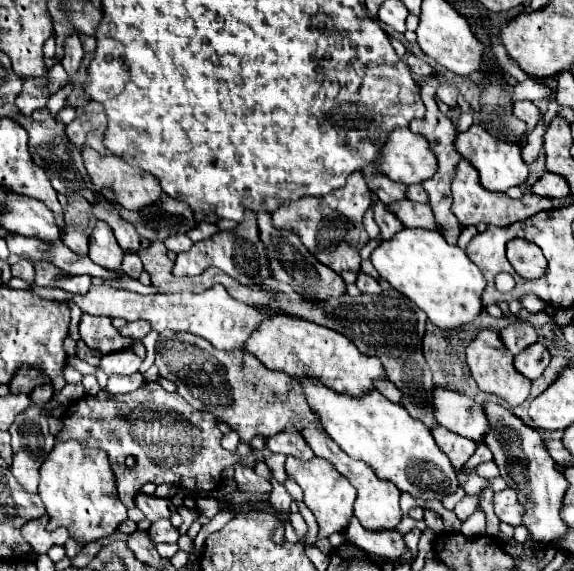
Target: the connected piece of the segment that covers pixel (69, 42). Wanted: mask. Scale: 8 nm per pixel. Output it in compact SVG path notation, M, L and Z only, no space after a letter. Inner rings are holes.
M72 33L72 35L66 37L66 41L64 41L64 59L62 59L62 65L64 65L64 69L66 69L66 73L68 73L70 77L76 75L82 57L84 57L84 51L82 51L80 37L78 37L78 33Z

